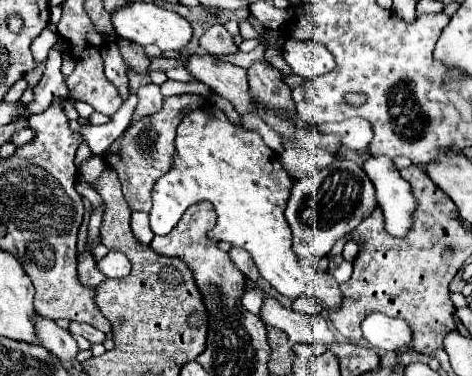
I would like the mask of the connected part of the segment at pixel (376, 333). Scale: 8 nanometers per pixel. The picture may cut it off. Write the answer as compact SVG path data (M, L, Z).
M371 313L361 321L363 341L381 351L397 351L409 347L411 331L403 319L393 319L383 313Z

